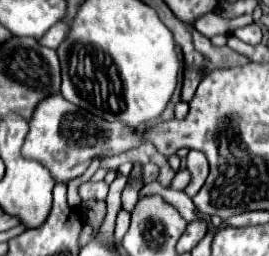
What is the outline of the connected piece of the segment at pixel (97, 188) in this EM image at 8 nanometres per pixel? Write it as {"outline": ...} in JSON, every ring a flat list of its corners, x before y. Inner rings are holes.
{"outline":[[99,181,99,183,83,183,79,187,79,195,83,201,89,201,89,199,105,199,107,197,107,191,109,191,109,185,105,181]]}

